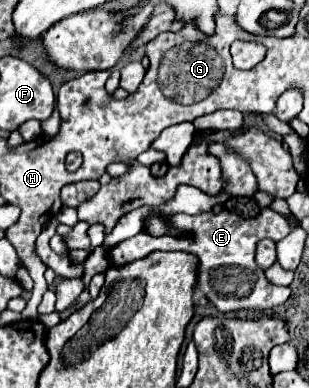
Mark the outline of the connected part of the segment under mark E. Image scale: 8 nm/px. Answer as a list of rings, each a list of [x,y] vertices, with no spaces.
[[[265,208],[257,218],[241,218],[235,212],[221,210],[221,212],[205,212],[197,216],[187,214],[173,214],[169,220],[175,228],[183,232],[191,232],[193,236],[187,238],[175,238],[175,236],[151,236],[147,232],[139,232],[137,236],[123,240],[121,244],[113,246],[109,252],[109,260],[113,266],[129,264],[137,258],[147,256],[147,252],[155,250],[189,250],[199,258],[199,284],[197,290],[205,292],[205,296],[217,306],[219,312],[237,312],[237,310],[273,310],[281,304],[285,304],[291,296],[291,288],[287,286],[273,286],[263,270],[255,264],[255,248],[257,242],[263,238],[271,240],[283,240],[291,226],[289,222],[279,216],[277,212]]]

